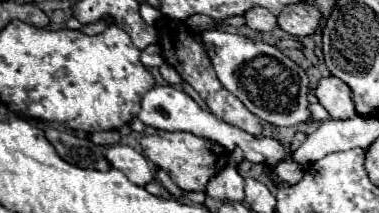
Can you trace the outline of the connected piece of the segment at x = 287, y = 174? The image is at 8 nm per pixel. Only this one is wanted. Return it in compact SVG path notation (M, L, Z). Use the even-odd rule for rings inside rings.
M281 160L281 162L273 168L273 172L275 172L275 176L279 178L279 184L281 184L281 186L293 186L293 184L297 184L297 182L303 178L303 174L305 174L303 166L297 164L295 160Z

